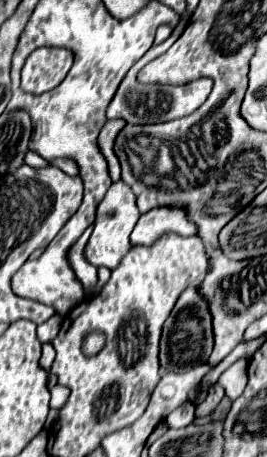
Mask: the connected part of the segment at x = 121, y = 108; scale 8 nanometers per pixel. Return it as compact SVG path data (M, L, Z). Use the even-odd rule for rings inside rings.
M134 67L126 73L124 81L120 83L112 103L106 109L106 119L124 119L126 123L162 123L172 121L178 117L186 117L194 113L204 103L212 91L213 79L200 77L186 85L142 85L134 77Z

